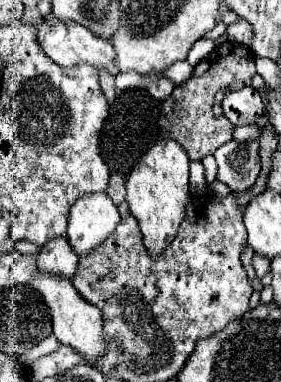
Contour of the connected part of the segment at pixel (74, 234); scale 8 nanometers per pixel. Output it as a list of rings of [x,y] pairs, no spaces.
[[[105,192],[89,194],[71,206],[67,240],[79,258],[89,256],[115,232],[119,222],[117,206],[109,202]]]

